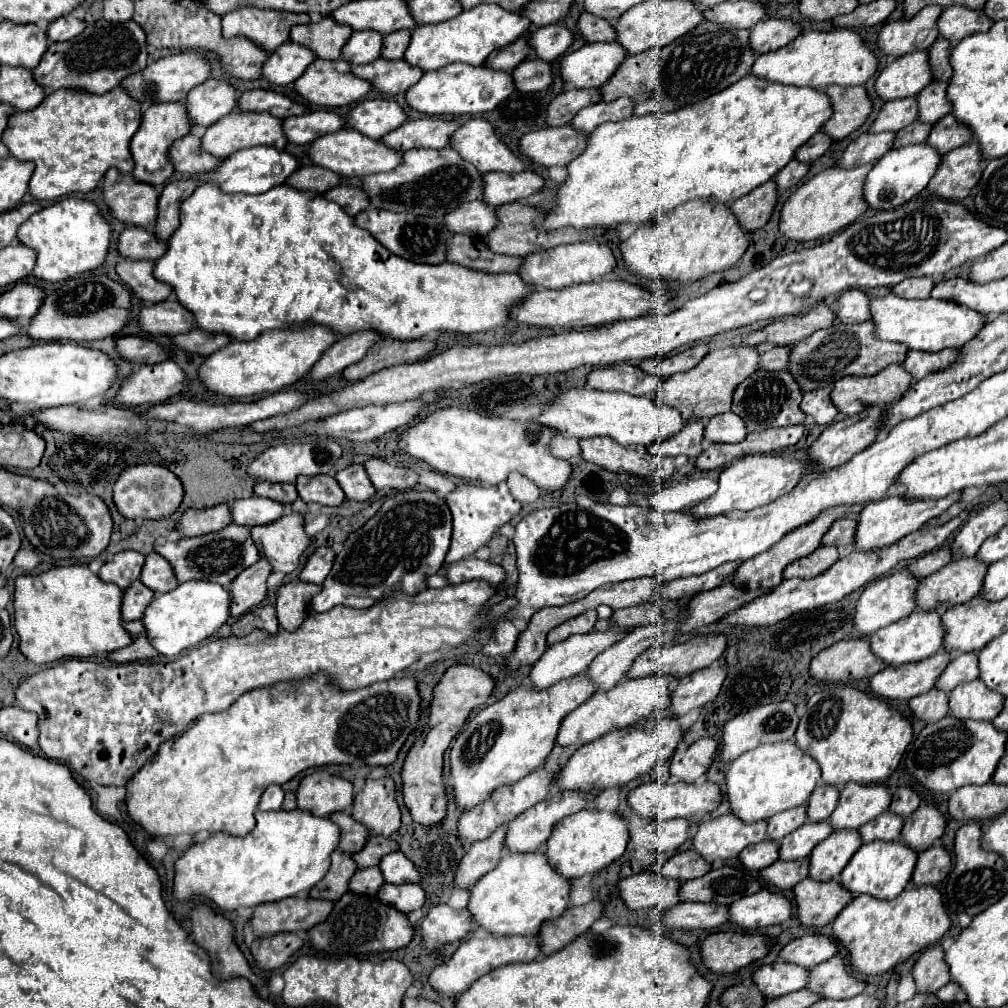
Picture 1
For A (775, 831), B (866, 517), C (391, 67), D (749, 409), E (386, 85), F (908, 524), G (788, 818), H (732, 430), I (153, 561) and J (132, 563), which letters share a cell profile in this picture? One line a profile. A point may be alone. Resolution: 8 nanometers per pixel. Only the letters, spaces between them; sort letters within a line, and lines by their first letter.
A G
B F
C E
D
H
I
J

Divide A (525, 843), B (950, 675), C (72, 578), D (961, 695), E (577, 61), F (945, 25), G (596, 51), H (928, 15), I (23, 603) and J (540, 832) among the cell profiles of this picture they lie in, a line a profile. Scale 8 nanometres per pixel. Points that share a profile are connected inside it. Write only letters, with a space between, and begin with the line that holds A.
A J
B
C I
D
E G
F
H

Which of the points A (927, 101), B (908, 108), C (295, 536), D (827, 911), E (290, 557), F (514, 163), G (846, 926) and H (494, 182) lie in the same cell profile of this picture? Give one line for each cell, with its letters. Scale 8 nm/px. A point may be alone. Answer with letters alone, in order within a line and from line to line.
A
B
C E
D
F
G
H

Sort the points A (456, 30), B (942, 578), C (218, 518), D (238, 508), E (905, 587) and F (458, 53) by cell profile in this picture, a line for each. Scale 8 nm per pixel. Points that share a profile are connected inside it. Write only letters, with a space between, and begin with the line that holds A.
A F
B
C
D
E

